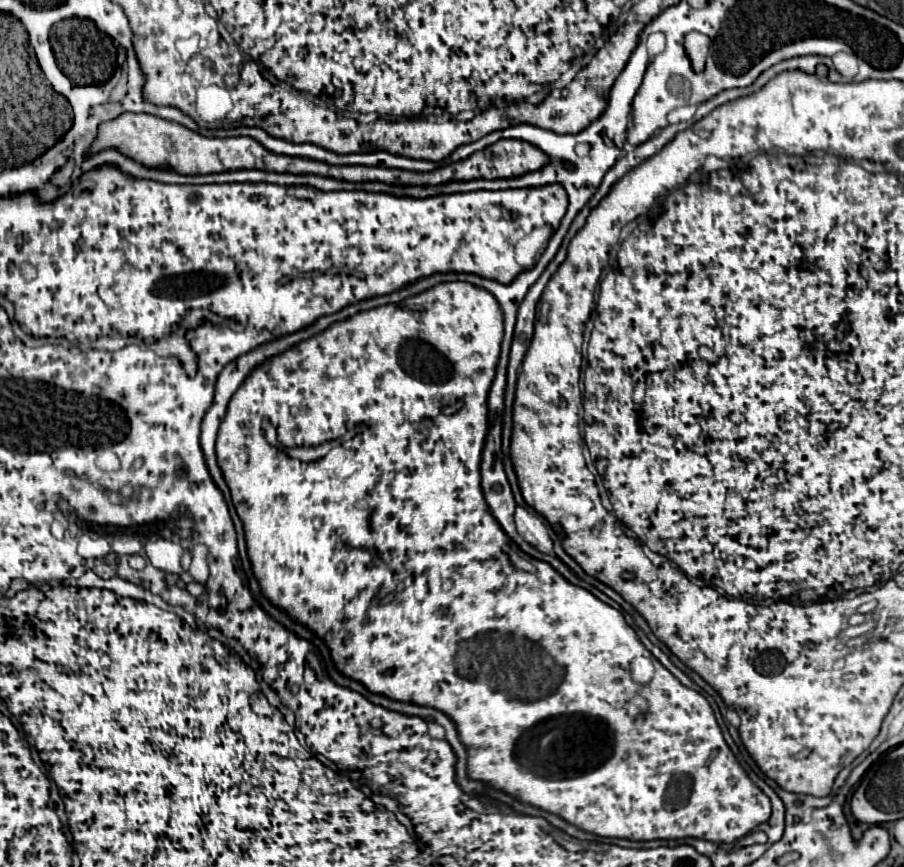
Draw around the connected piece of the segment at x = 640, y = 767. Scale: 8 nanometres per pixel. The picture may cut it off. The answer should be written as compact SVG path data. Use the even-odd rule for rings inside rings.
M440 282L430 290L424 290L416 296L402 300L400 304L378 306L372 310L358 312L346 320L334 322L324 332L308 340L302 340L300 344L288 348L286 352L272 356L266 362L258 364L246 376L242 386L234 392L228 404L226 416L220 424L218 440L216 440L216 456L222 468L222 474L226 478L226 484L230 488L236 512L244 524L248 558L262 586L262 592L274 606L286 610L294 620L314 630L330 646L332 660L336 662L342 674L356 678L370 692L384 694L400 702L414 702L420 706L430 706L430 708L444 712L448 718L452 718L456 724L458 736L468 750L468 776L470 778L488 782L494 788L500 788L516 796L520 802L554 812L562 816L564 820L568 820L570 824L586 832L592 832L596 836L604 836L604 838L628 838L628 840L670 840L672 838L674 840L674 838L692 837L712 840L712 842L734 842L770 818L770 800L746 776L746 772L742 770L742 766L728 744L724 742L722 730L706 698L684 684L680 684L680 680L674 678L670 671L656 660L654 680L644 690L644 694L648 696L646 700L650 704L648 712L638 718L626 716L624 702L630 700L630 696L634 696L636 692L636 684L630 680L630 674L628 674L630 660L634 656L652 658L652 654L638 640L636 632L626 624L624 616L616 608L604 604L588 590L574 586L548 563L531 558L531 561L535 560L534 565L538 572L522 572L512 566L510 558L502 550L502 546L508 544L508 536L506 532L502 532L500 524L494 520L494 516L490 516L486 508L486 500L482 496L479 465L486 432L488 432L486 398L488 398L488 390L494 380L494 372L496 372L496 364L500 356L502 332L504 332L502 310L500 310L498 300L488 290L474 286L470 282L454 282L454 296L450 296L450 282ZM446 408L452 408L454 412L446 416ZM264 418L270 420L272 426L276 428L276 434L282 446L318 446L328 440L342 438L348 430L356 426L362 426L362 430L350 440L344 440L338 446L334 446L324 458L316 462L300 462L300 460L282 456L278 448L272 448L264 440L262 426L260 426ZM486 668L490 668L490 684L486 684ZM526 690L550 690L550 692L536 700L526 700L518 694L508 694L508 692L526 692ZM692 784L696 786L694 790L696 796L692 796L692 802L690 802ZM714 784L718 788L716 804L714 804L714 796L710 802L710 790L706 790ZM682 802L690 802L690 830L682 830L682 812L680 812Z

